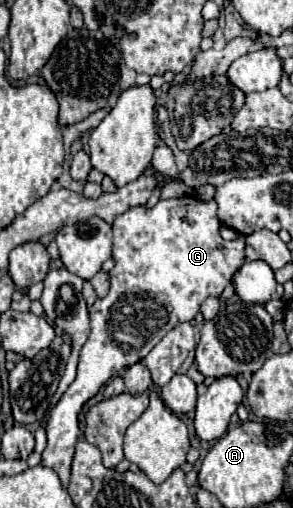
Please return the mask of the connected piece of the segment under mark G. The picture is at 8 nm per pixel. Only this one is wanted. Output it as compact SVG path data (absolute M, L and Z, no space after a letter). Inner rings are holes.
M184 195L180 199L160 199L152 209L146 209L144 205L130 207L126 213L118 215L112 223L114 229L114 253L112 259L116 261L110 275L110 293L102 299L96 299L96 303L90 307L90 337L80 349L78 359L78 375L74 383L64 391L62 399L56 403L56 407L50 411L48 423L46 423L46 437L48 445L42 451L42 465L50 467L58 473L64 487L68 487L70 481L70 463L74 457L74 445L80 435L78 427L78 413L82 405L98 393L98 389L114 375L118 375L128 365L138 363L144 359L150 349L178 323L192 321L196 313L200 311L200 305L206 297L220 297L224 287L230 283L234 271L246 261L244 257L244 237L240 235L234 241L224 241L220 237L220 221L216 215L216 201L202 201L190 195ZM130 303L136 313L126 317L118 309Z

